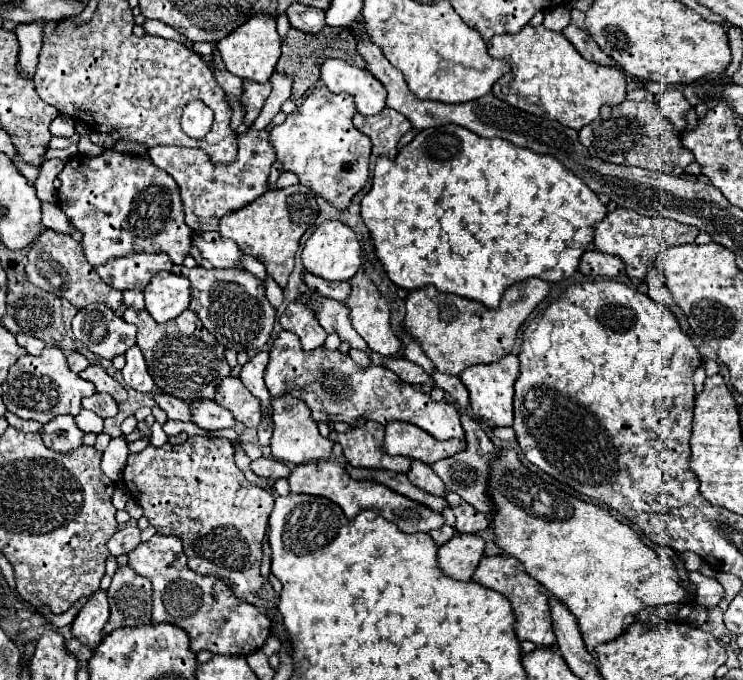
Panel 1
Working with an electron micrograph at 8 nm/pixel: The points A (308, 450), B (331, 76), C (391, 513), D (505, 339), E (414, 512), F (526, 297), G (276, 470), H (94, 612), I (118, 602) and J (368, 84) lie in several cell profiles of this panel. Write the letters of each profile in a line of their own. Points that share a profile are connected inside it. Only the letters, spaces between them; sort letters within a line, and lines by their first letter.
A
B J
C E
D F
G
H
I

